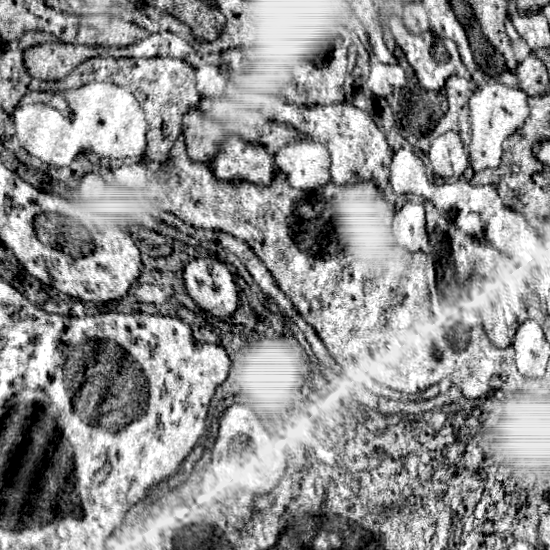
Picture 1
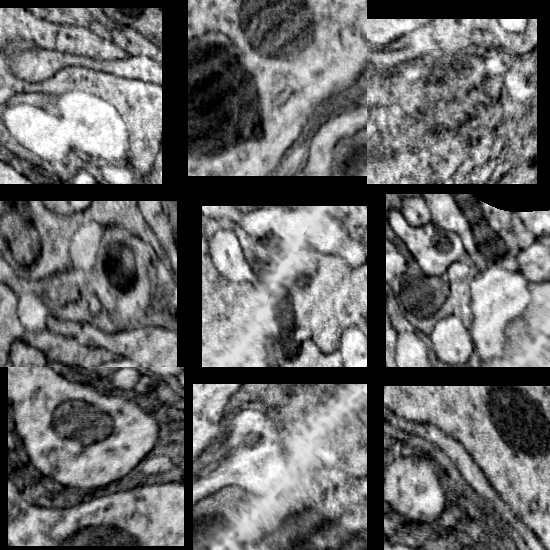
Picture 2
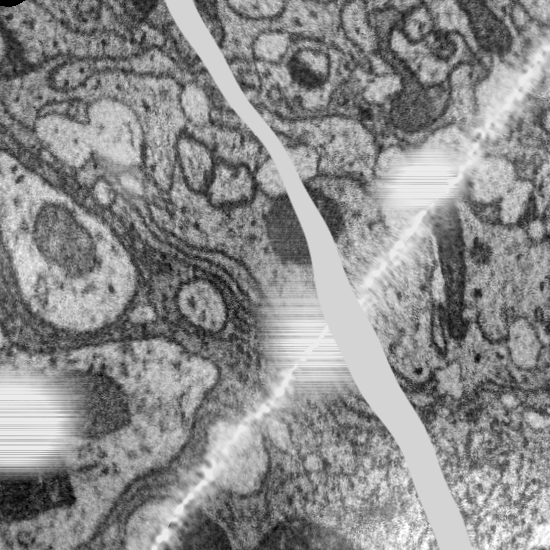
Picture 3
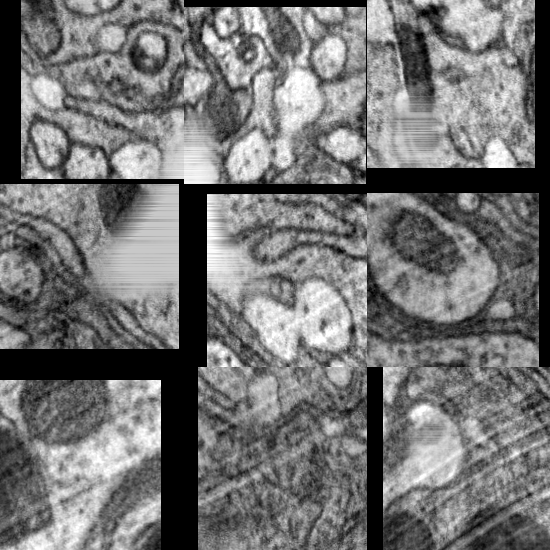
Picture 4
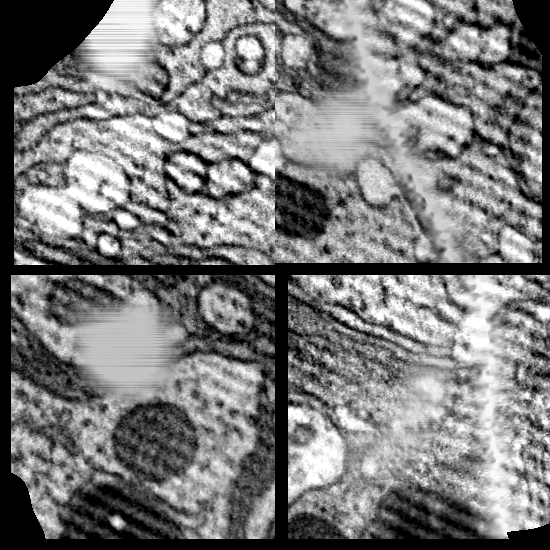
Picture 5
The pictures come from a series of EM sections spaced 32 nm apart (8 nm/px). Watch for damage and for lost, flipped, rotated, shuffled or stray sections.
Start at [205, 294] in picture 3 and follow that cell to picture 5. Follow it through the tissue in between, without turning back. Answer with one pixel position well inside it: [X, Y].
[226, 311]

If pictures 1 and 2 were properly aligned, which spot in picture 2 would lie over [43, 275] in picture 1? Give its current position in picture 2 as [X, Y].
[46, 466]

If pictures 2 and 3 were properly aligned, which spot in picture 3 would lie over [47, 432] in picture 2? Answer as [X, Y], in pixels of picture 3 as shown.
[33, 247]

